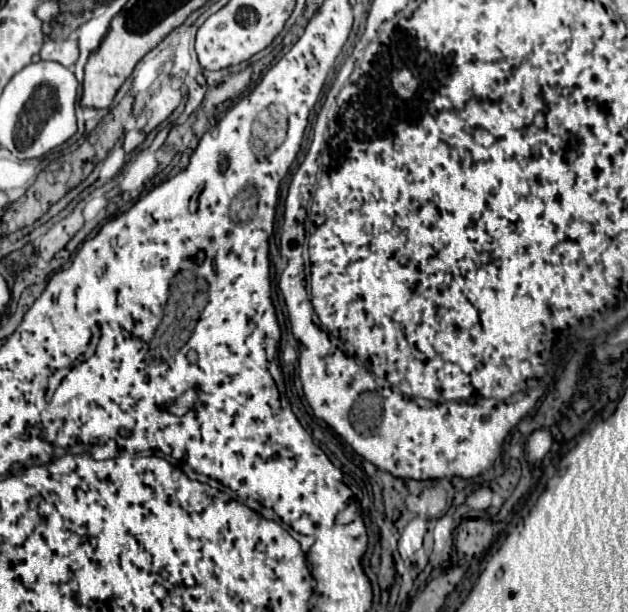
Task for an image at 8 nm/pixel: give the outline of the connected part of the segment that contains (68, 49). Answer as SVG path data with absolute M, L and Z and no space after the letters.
M67 39L67 41L47 41L39 53L39 57L43 61L57 61L63 67L71 67L77 57L79 57L79 49L77 43Z

